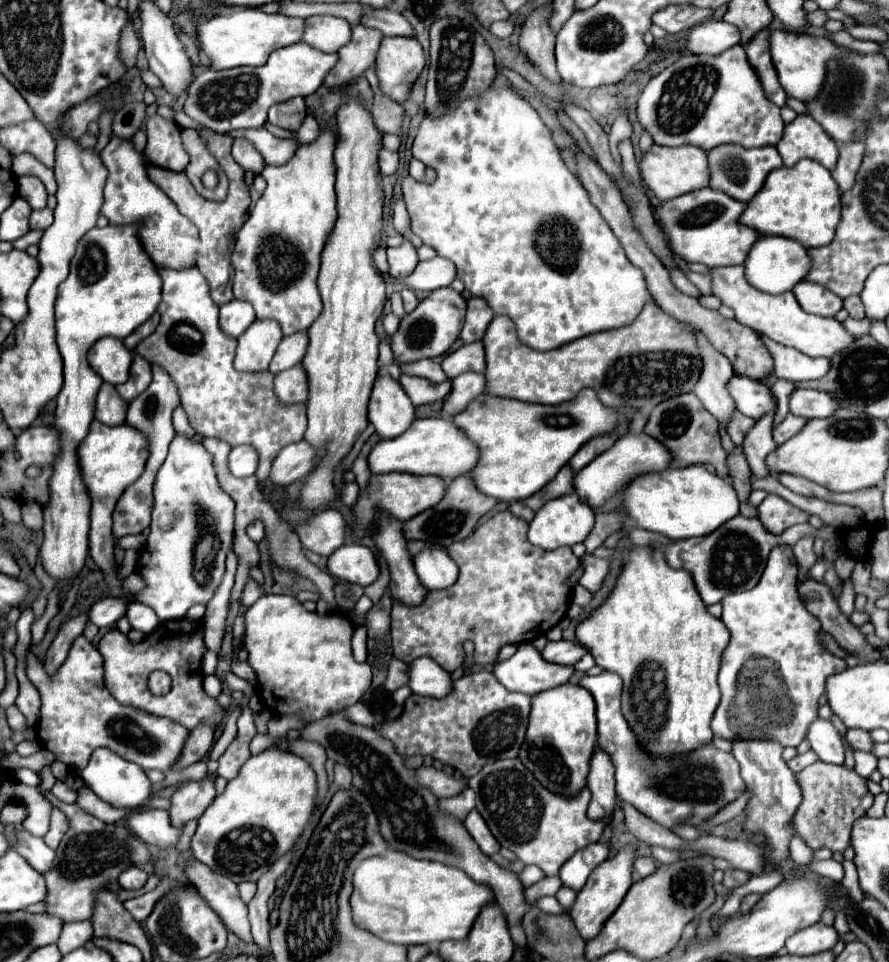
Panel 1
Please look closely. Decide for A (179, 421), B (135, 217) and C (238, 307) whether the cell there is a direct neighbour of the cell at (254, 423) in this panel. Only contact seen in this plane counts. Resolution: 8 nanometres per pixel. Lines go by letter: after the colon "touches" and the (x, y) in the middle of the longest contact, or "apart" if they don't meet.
A: touches (187, 418)
B: touches (174, 268)
C: touches (223, 329)

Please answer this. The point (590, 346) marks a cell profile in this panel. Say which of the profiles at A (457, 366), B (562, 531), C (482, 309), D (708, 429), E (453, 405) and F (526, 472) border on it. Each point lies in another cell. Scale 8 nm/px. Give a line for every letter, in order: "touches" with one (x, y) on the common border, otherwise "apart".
A: touches (484, 355)
B: apart
C: touches (487, 327)
D: touches (668, 398)
E: touches (485, 381)
F: touches (557, 403)

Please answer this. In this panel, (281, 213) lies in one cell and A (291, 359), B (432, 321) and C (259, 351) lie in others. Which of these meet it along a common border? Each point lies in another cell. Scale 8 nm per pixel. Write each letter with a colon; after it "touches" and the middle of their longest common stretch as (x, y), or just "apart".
A: touches (295, 332)
B: apart
C: touches (274, 321)

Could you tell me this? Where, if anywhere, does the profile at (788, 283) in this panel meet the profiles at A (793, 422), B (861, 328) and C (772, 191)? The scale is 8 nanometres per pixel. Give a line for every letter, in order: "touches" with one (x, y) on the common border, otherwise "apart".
A: apart
B: apart
C: touches (787, 237)

